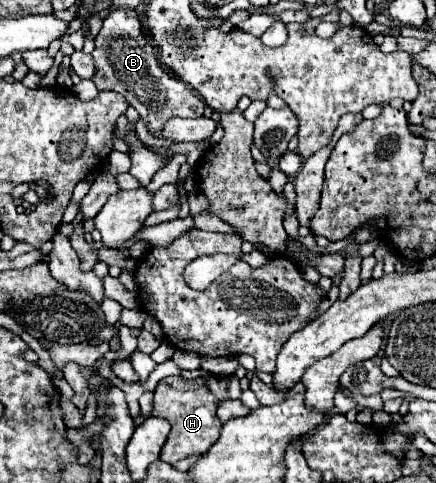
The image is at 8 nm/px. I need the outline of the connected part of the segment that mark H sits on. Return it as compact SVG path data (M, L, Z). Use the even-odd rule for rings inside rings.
M170 376L164 378L154 392L154 408L152 416L156 418L166 418L172 426L170 436L162 448L160 460L168 464L176 464L182 458L188 456L202 456L210 450L210 446L218 440L218 432L222 428L222 422L216 416L220 400L214 398L214 394L208 390L204 378L194 378L186 380L182 376Z

